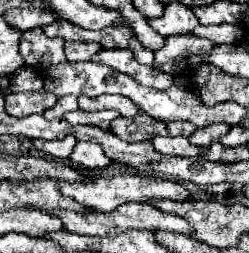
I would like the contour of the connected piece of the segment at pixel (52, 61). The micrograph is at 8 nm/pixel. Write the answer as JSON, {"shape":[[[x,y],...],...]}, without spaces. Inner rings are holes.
{"shape":[[[28,29],[20,37],[20,55],[24,59],[26,67],[52,67],[66,61],[64,55],[64,41],[62,39],[50,39],[44,35],[44,31]]]}

